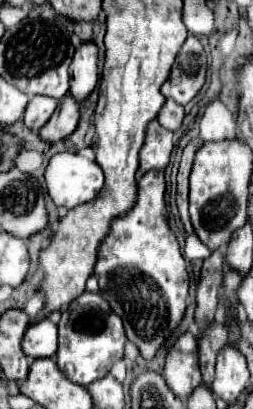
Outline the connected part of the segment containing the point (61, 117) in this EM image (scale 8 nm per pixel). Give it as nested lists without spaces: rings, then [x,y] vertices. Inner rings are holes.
[[[65,95],[65,99],[59,101],[59,107],[55,109],[53,117],[45,123],[45,127],[39,131],[39,135],[45,141],[61,141],[67,139],[79,123],[79,101],[75,101],[71,95]]]

